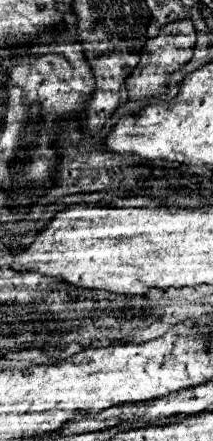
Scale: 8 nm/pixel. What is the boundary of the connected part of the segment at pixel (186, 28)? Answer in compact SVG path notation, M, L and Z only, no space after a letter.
M183 18L183 20L175 20L175 22L169 22L167 26L163 26L163 30L177 30L177 34L191 34L191 38L195 38L195 28L193 28L193 22Z

